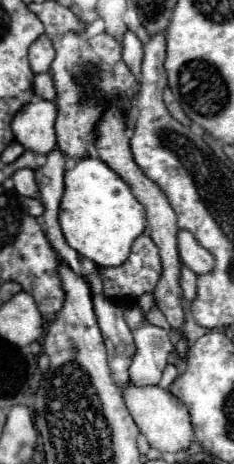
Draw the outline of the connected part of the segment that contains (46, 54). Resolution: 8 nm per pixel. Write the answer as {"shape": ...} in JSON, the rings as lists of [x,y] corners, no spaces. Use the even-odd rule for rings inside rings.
{"shape":[[[41,35],[33,41],[33,45],[29,47],[29,63],[33,73],[47,73],[51,63],[55,59],[55,49],[49,41],[47,35]]]}

